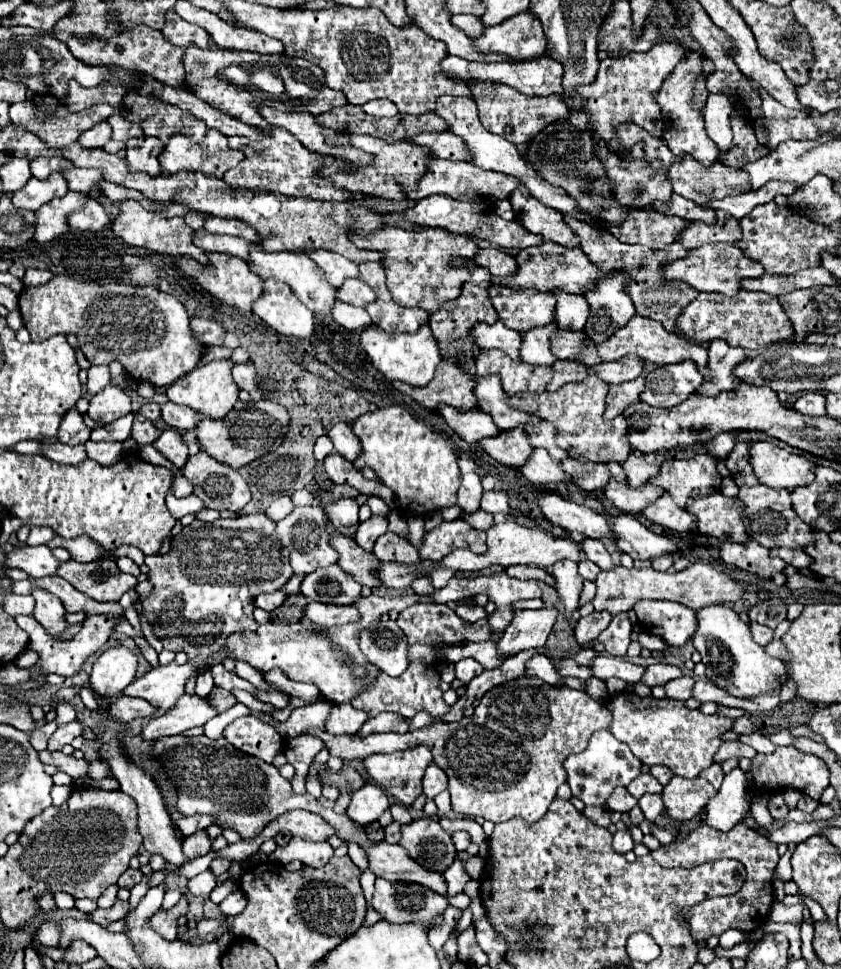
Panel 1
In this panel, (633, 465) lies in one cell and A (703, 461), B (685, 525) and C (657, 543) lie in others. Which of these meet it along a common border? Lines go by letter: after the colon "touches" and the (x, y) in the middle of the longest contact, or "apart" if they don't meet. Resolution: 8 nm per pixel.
A: touches (654, 476)
B: apart
C: apart

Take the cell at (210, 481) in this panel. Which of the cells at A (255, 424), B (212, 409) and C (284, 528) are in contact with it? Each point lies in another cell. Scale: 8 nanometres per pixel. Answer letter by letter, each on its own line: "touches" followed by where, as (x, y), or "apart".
A: touches (218, 460)
B: apart
C: apart

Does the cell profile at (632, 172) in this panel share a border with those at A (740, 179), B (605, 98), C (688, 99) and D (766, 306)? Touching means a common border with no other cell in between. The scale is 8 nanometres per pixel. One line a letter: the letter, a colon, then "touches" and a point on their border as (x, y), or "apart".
A: touches (668, 178)
B: touches (624, 124)
C: touches (669, 147)
D: apart

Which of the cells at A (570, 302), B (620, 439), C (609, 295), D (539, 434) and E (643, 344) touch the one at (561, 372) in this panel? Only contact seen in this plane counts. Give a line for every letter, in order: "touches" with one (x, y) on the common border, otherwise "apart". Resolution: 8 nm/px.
A: apart
B: touches (566, 384)
C: apart
D: apart
E: apart

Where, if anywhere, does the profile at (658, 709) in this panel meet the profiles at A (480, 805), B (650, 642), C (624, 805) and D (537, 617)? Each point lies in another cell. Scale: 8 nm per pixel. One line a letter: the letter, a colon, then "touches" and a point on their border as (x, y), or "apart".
A: touches (610, 713)
B: apart
C: apart
D: apart

